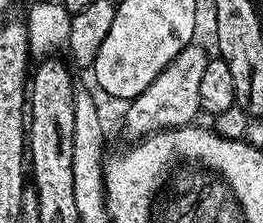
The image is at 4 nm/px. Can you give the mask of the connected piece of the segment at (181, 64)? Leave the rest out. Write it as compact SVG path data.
M191 43L188 48L181 50L161 74L157 74L155 81L149 85L140 96L130 101L127 112L127 128L142 138L152 132L163 132L167 128L185 128L196 123L195 115L201 112L201 78L205 74L205 66L209 53L199 45Z

